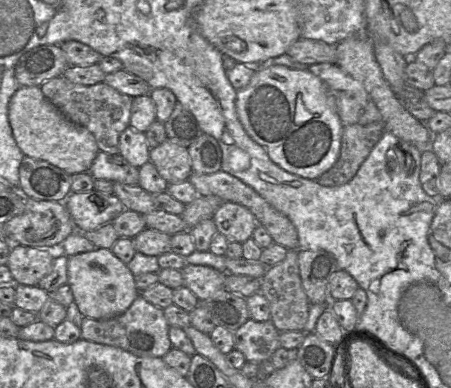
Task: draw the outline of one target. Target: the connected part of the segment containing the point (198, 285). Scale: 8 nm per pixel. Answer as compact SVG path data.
M186 264L181 271L184 286L195 294L199 302L219 294L224 289L227 272L193 264Z

